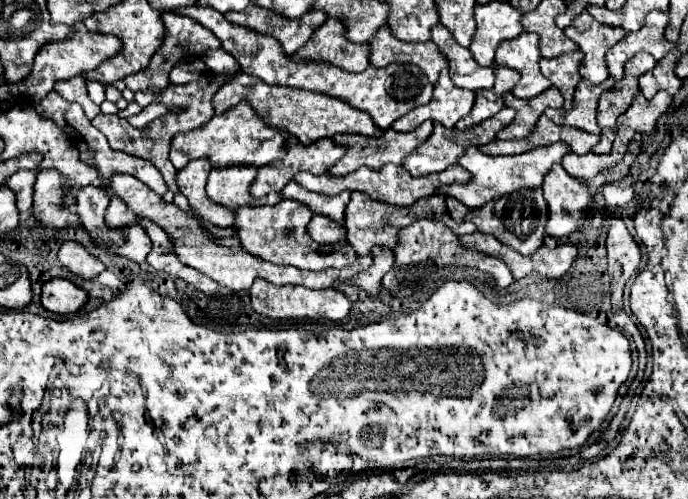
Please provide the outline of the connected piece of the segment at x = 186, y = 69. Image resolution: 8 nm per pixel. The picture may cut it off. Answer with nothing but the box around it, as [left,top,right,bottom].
[170,61,192,85]

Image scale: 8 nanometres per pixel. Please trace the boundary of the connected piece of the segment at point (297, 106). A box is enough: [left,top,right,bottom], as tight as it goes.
[212,73,384,145]

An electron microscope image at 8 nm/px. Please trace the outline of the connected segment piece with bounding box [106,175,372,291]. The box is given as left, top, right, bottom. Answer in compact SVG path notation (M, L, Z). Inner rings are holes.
M114 175L110 179L110 187L106 187L108 195L118 195L126 201L126 205L136 213L142 215L154 223L158 223L172 239L176 253L180 257L180 261L184 261L186 265L198 269L200 273L208 275L210 279L214 279L216 283L234 289L234 291L242 291L242 289L250 289L250 285L254 283L256 277L266 279L274 285L304 285L308 289L326 289L326 287L334 287L336 281L350 281L356 273L362 273L364 269L368 269L372 265L372 255L364 255L358 257L352 267L346 269L324 269L324 271L300 271L292 265L272 265L270 261L264 261L252 253L246 253L246 249L230 249L224 247L220 243L216 243L216 235L212 235L210 231L206 231L200 225L200 217L196 217L194 213L182 211L176 203L166 203L162 201L160 195L156 195L152 189L148 189L148 185L144 185L142 181L138 181L132 175Z

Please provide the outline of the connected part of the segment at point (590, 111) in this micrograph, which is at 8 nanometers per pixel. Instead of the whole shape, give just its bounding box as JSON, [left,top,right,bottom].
[544,77,616,135]

